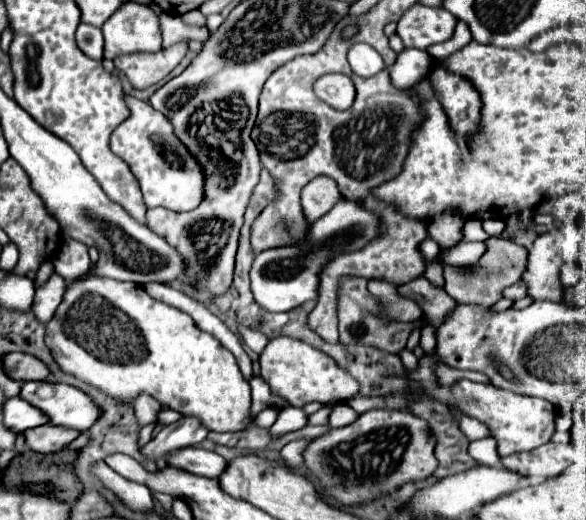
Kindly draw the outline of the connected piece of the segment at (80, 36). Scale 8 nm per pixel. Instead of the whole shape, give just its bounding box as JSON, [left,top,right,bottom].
[76,24,104,60]

